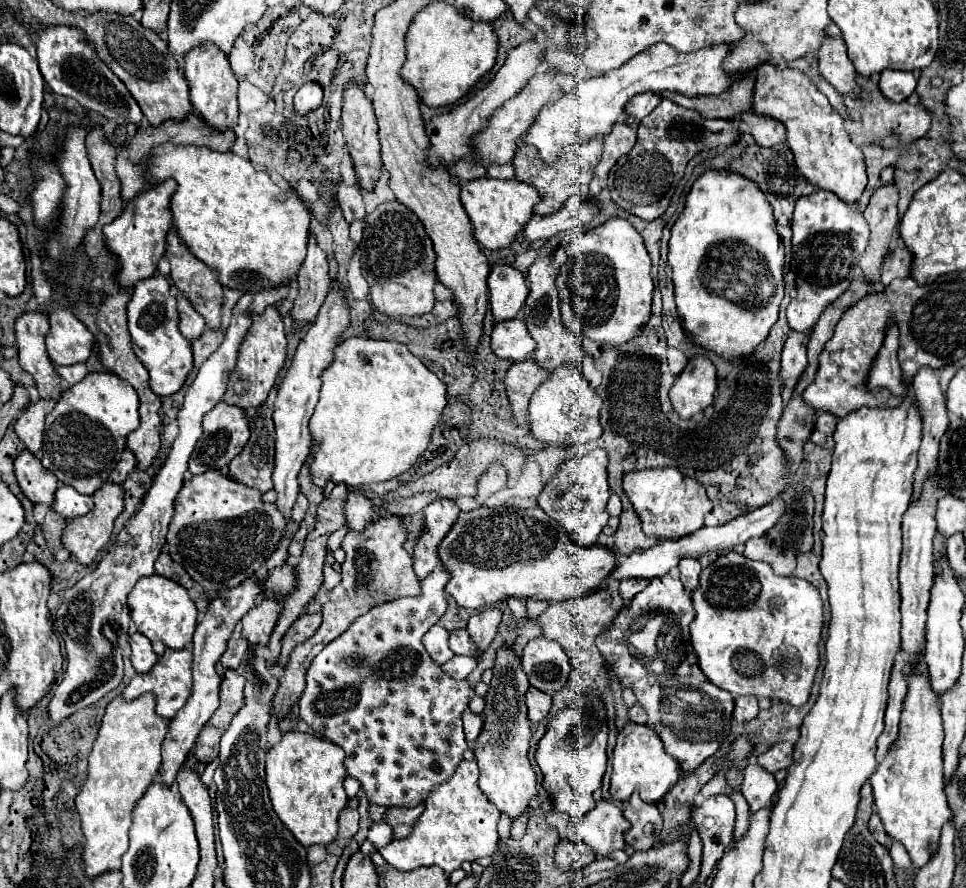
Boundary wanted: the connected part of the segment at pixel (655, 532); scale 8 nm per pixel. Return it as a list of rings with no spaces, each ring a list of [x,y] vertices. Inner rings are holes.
[[[674,466],[626,472],[624,492],[628,494],[636,514],[642,520],[642,530],[658,538],[686,536],[696,532],[704,526],[704,516],[712,510],[712,502],[708,500],[702,484],[682,476],[682,472],[678,472]]]

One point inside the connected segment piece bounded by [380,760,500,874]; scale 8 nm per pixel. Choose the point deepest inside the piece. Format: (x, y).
(458, 824)

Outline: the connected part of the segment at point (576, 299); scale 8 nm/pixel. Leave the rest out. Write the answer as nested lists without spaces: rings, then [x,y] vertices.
[[[608,218],[604,224],[566,244],[566,256],[568,260],[564,266],[560,266],[560,274],[556,278],[564,326],[570,332],[592,338],[600,346],[622,346],[632,336],[636,336],[646,320],[650,320],[654,292],[654,282],[650,276],[652,260],[646,252],[640,232],[624,218]]]

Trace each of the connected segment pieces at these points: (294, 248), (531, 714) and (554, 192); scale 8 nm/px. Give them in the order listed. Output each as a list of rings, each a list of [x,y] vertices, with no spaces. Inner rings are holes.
[[[162,144],[154,148],[148,170],[150,184],[166,178],[174,178],[178,182],[178,190],[170,202],[176,230],[198,260],[218,270],[218,282],[222,286],[236,288],[240,292],[258,292],[280,288],[296,280],[298,268],[306,258],[312,212],[294,190],[280,188],[268,172],[256,170],[248,160],[232,152],[214,152],[198,146],[178,148],[172,144]]]
[[[528,688],[526,706],[528,706],[528,718],[532,724],[538,724],[540,720],[546,718],[550,704],[552,704],[552,698],[546,692],[542,692],[538,688]]]
[[[587,143],[570,144],[564,148],[564,156],[556,162],[556,164],[544,164],[538,154],[536,154],[536,148],[528,146],[528,144],[518,144],[518,150],[516,150],[516,156],[514,156],[514,168],[516,168],[516,178],[534,186],[540,194],[540,202],[534,206],[534,214],[552,214],[556,212],[556,208],[562,208],[562,204],[578,194],[582,188],[588,188],[590,180],[592,180],[592,174],[582,174],[582,158],[573,158],[573,155],[579,155],[582,152],[583,145]]]

